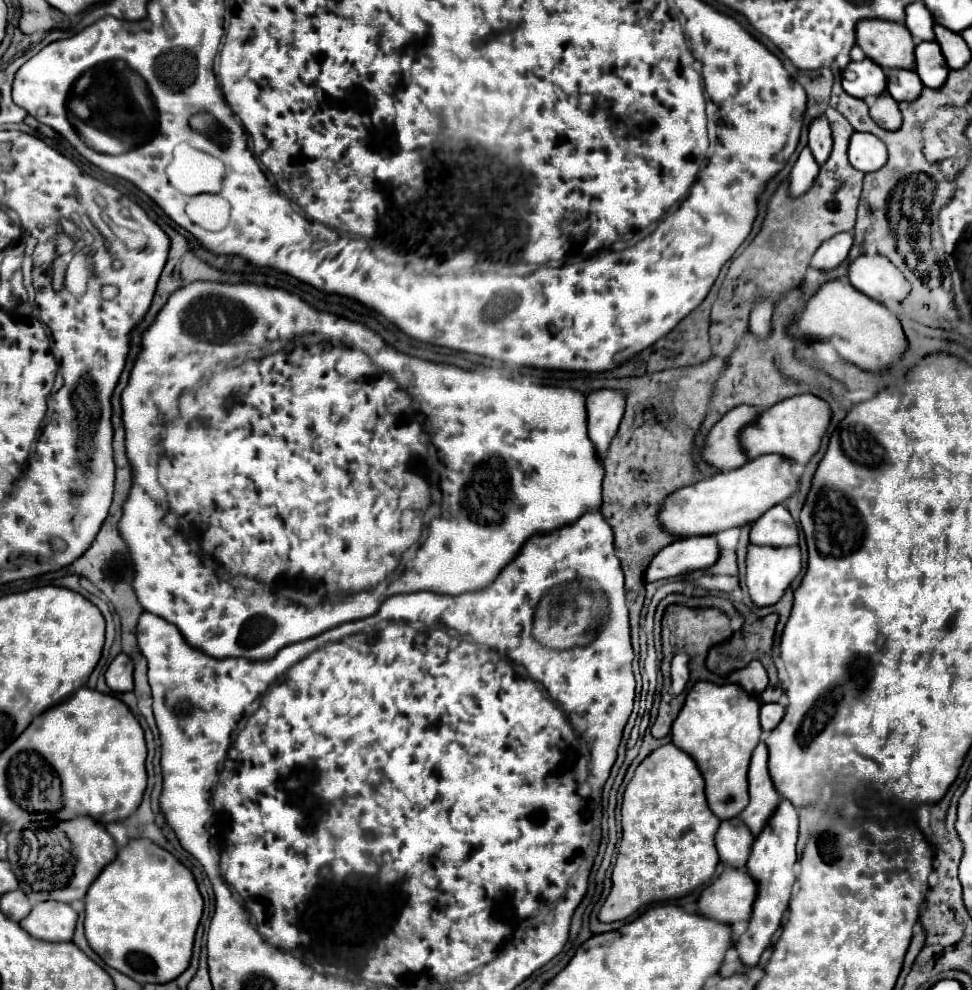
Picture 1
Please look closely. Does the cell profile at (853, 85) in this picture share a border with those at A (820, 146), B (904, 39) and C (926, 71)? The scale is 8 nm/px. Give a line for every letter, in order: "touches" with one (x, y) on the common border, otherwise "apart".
A: apart
B: touches (877, 63)
C: apart

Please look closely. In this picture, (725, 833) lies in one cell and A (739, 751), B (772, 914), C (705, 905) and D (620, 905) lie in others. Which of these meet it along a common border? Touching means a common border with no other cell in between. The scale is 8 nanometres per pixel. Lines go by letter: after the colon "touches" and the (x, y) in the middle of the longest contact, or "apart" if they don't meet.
A: touches (730, 819)
B: touches (750, 852)
C: touches (734, 869)
D: touches (715, 842)

